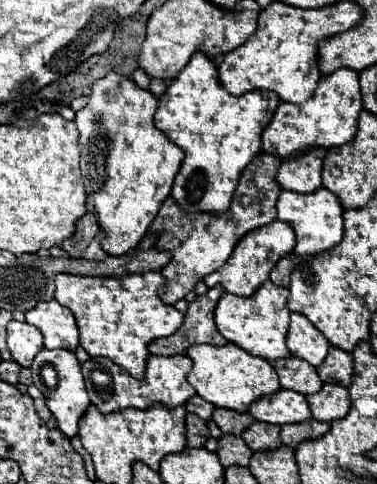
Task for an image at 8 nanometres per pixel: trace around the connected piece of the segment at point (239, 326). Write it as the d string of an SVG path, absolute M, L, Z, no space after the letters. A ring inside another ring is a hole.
M265 280L255 290L255 294L251 294L247 298L223 294L215 308L217 330L227 342L243 348L245 352L249 352L253 356L261 356L267 362L273 362L279 358L289 358L291 352L286 346L286 336L290 315L293 312L287 310L287 298L289 298L289 290L275 286L271 280Z

